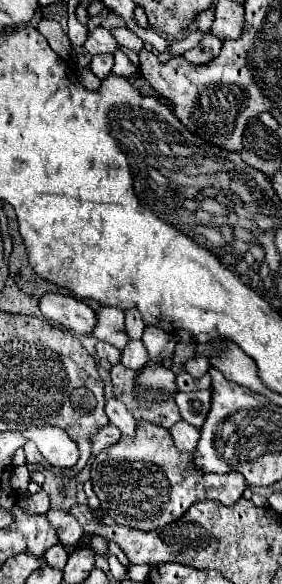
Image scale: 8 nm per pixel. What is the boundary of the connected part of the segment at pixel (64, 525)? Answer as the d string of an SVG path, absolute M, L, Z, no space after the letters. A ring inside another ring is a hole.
M51 509L47 513L47 517L49 517L49 521L53 521L53 527L57 529L59 541L63 545L67 545L67 543L79 543L81 537L85 535L81 523L71 513L65 513L61 509Z

